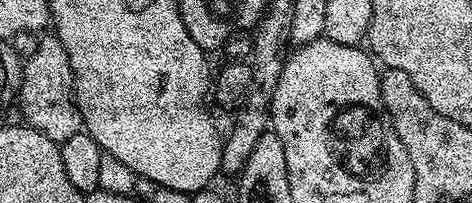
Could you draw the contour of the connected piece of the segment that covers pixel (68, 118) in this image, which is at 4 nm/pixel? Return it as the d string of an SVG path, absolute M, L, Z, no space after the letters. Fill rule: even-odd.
M43 34L36 45L36 53L32 53L32 57L23 62L18 105L22 108L25 126L44 133L44 137L56 144L61 145L68 141L68 137L83 130L82 115L78 111L78 102L74 99L72 65L57 35Z

